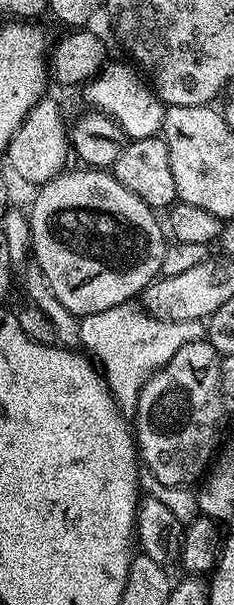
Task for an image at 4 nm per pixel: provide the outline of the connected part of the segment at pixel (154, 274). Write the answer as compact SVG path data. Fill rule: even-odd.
M104 168L79 169L69 169L67 172L61 172L55 178L50 179L49 182L45 182L39 187L40 195L33 200L32 214L30 213L30 250L34 256L36 253L36 258L34 258L35 265L42 268L50 288L54 288L54 296L58 296L58 300L62 300L62 304L66 304L66 308L70 313L83 316L93 314L94 312L106 312L106 308L114 308L118 304L131 302L137 296L143 295L146 287L161 277L162 256L166 256L166 248L169 243L164 239L164 234L166 238L165 229L162 227L162 224L162 229L160 228L160 224L155 216L157 213L153 210L153 207L147 206L142 200L138 200L138 196L134 196L134 192L130 192L130 188L122 188L122 184L118 184L118 180L111 172Z

